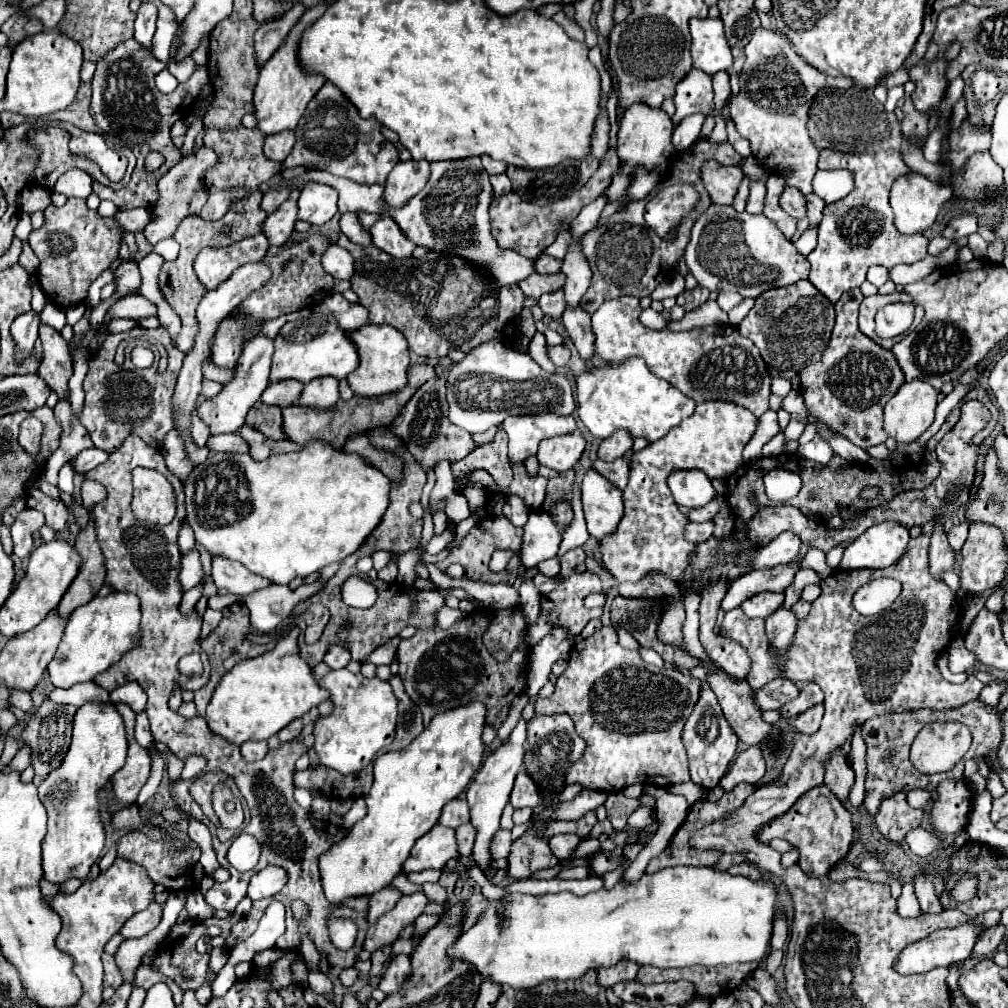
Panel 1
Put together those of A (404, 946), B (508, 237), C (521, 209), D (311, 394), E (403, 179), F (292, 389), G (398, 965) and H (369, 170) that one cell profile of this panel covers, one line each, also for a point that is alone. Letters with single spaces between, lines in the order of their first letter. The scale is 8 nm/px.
A
B C
D
E
F
G
H

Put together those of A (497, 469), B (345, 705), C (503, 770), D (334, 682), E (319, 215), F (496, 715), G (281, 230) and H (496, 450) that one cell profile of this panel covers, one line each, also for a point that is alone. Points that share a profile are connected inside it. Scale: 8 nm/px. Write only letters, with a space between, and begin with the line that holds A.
A H
B D
C
E
F
G

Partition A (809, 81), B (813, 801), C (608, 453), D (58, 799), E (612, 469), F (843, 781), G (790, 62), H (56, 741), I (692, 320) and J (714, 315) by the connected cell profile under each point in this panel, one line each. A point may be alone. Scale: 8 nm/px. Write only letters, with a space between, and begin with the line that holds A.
A G
B
C
D
E
F
H
I J

